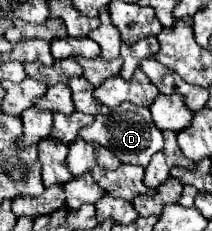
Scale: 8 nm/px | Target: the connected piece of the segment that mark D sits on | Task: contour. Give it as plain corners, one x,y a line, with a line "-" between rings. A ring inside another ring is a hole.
132,106
126,112
126,116
122,116
122,118
116,118
116,114
110,114
110,116
96,114
94,116
94,122
90,126
80,128
80,138
88,140
88,142
98,142
98,144
110,148
124,164
140,164
144,168
148,166
150,158
164,144
162,132
154,126
152,116
150,116
150,110
144,108
144,106
-
140,160
146,160
146,162
140,162

